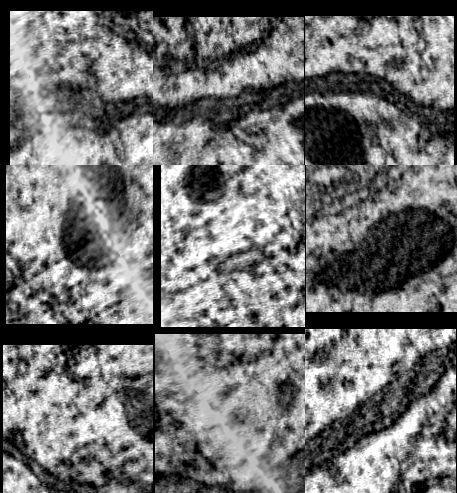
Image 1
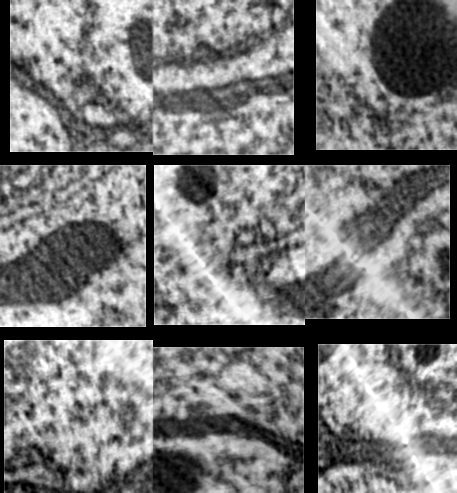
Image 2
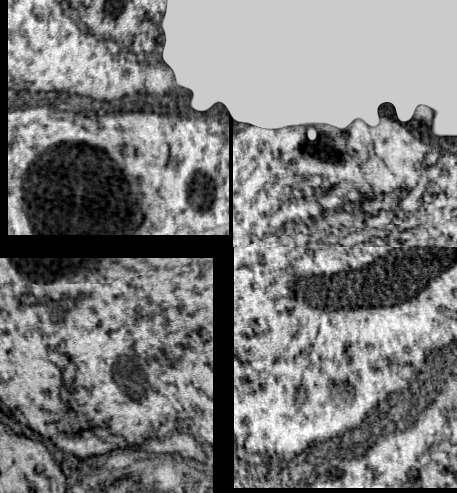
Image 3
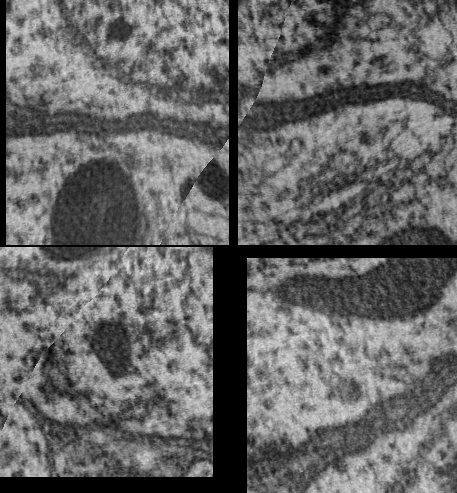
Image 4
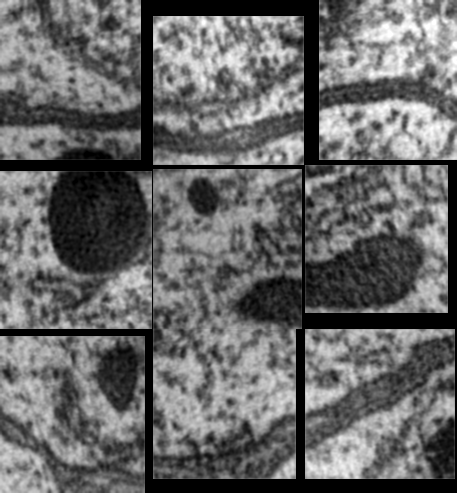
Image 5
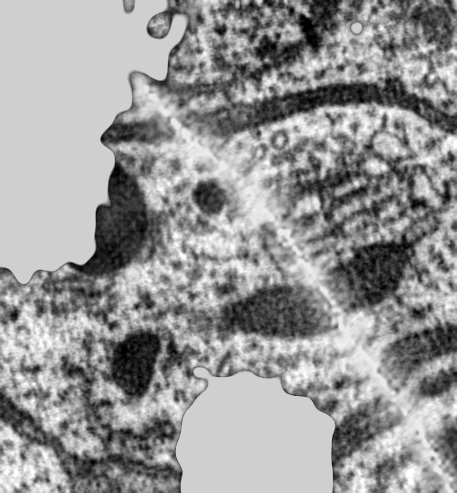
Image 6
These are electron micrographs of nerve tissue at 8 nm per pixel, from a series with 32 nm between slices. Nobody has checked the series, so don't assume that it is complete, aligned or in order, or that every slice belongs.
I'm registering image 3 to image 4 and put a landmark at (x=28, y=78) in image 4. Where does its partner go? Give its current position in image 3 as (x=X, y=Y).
(x=16, y=62)

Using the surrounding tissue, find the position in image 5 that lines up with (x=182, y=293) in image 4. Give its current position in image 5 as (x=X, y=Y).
(x=196, y=320)

